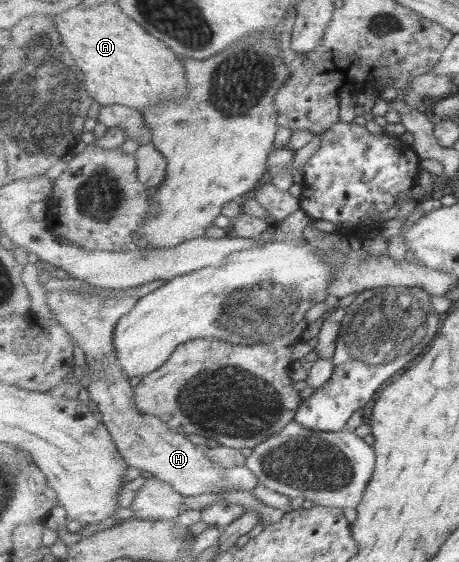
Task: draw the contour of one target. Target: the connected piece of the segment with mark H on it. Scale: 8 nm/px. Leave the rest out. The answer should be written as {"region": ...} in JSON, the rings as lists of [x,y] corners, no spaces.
{"region":[[[47,290],[47,305],[55,316],[60,325],[63,325],[67,332],[71,334],[72,340],[82,349],[87,360],[87,365],[92,370],[91,383],[87,392],[91,400],[96,402],[97,408],[102,415],[102,419],[106,424],[106,428],[113,434],[114,442],[117,444],[118,450],[122,456],[128,461],[130,467],[139,468],[150,472],[154,477],[158,477],[164,482],[169,482],[180,494],[185,496],[196,496],[199,494],[213,492],[214,488],[222,488],[226,486],[229,491],[230,487],[234,487],[235,491],[252,491],[259,483],[259,478],[247,466],[233,466],[232,468],[224,468],[220,464],[216,464],[204,449],[196,446],[185,434],[172,431],[166,424],[156,418],[143,413],[137,406],[135,401],[135,387],[130,384],[130,376],[125,374],[120,363],[118,363],[118,355],[116,355],[116,347],[114,347],[114,335],[116,328],[119,328],[119,322],[122,316],[125,316],[140,302],[136,297],[108,297],[104,295],[92,295],[70,290]]]}

